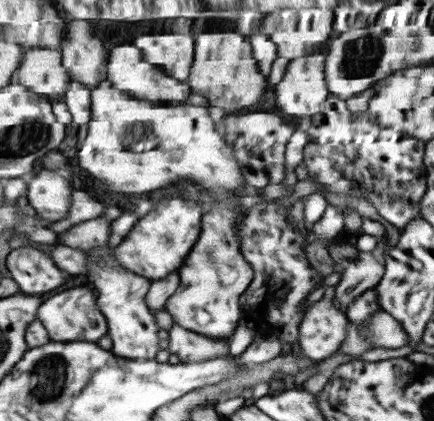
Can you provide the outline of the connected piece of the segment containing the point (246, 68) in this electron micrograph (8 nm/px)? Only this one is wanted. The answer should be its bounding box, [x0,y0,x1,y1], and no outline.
[187,30,269,113]

